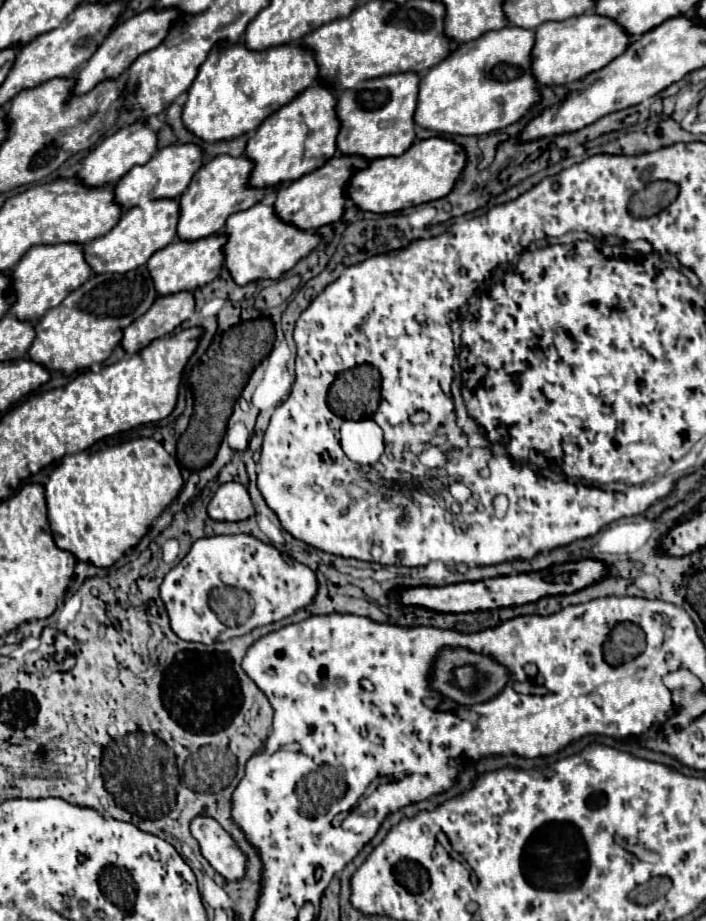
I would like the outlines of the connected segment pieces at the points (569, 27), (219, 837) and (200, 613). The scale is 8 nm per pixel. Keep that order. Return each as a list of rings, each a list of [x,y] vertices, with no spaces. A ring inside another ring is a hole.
[[[585,12],[561,22],[543,22],[535,28],[535,44],[531,50],[531,68],[539,86],[561,86],[571,84],[587,74],[601,70],[607,62],[615,60],[627,50],[627,32],[611,18]]]
[[[207,816],[191,820],[191,836],[197,840],[203,858],[227,880],[241,880],[245,876],[245,856],[231,842],[231,836]]]
[[[235,534],[235,536],[211,536],[211,538],[201,538],[197,540],[189,554],[165,576],[161,584],[161,598],[165,602],[165,608],[171,618],[171,628],[173,632],[187,642],[201,642],[201,644],[213,644],[217,640],[229,640],[235,636],[243,636],[251,632],[257,626],[271,624],[291,616],[293,612],[309,606],[317,594],[317,576],[311,568],[305,564],[299,564],[291,556],[279,552],[275,546],[265,544],[249,534]],[[217,586],[239,586],[249,592],[253,600],[253,613],[243,626],[237,628],[227,628],[219,618],[209,608],[209,592]]]

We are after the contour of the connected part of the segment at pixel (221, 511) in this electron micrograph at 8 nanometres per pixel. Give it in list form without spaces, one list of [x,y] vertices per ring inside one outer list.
[[[227,482],[219,486],[207,506],[207,512],[217,522],[239,522],[255,514],[249,492],[239,482]]]

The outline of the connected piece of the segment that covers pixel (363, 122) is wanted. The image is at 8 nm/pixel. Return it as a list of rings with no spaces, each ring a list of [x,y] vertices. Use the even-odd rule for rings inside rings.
[[[415,72],[391,74],[359,84],[359,88],[341,90],[337,94],[337,118],[341,122],[337,148],[345,156],[361,156],[367,160],[399,156],[415,140],[413,114],[415,94],[419,92],[419,76]]]

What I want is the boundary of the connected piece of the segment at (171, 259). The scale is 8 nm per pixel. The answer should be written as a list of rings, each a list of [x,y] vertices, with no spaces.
[[[215,234],[215,236],[207,236],[195,242],[183,242],[177,240],[175,244],[171,242],[169,246],[165,246],[163,250],[155,252],[149,262],[147,262],[147,270],[151,274],[155,292],[159,296],[169,296],[169,294],[177,294],[183,290],[197,290],[205,284],[209,284],[213,278],[217,278],[219,270],[223,268],[223,244],[225,244],[225,234]]]

